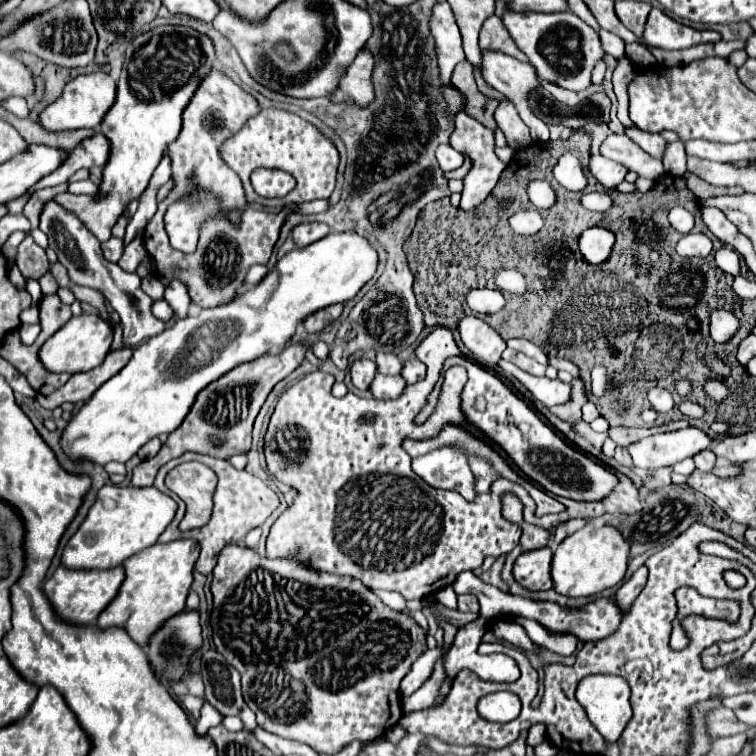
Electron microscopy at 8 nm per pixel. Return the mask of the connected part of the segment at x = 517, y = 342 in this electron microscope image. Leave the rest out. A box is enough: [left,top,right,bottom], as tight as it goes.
[507,339,547,365]

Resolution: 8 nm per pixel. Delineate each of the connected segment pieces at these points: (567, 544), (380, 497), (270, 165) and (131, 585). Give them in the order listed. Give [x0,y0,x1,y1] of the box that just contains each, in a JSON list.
[[551,521,629,597],[265,327,643,599],[219,109,339,207],[97,539,199,647]]

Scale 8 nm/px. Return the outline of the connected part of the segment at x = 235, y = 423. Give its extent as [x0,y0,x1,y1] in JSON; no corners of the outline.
[131,345,305,487]

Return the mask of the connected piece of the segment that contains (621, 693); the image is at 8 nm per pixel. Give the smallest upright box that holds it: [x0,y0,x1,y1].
[576,675,631,743]

